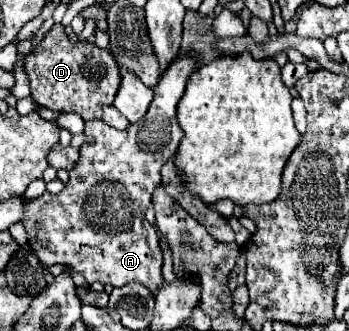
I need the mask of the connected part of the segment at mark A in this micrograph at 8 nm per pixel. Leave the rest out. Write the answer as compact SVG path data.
M179 56L155 86L147 114L123 132L103 120L85 122L87 142L79 150L81 160L71 170L65 188L59 194L45 192L41 198L25 202L25 218L21 224L43 264L71 266L81 272L89 284L95 280L111 286L139 282L149 288L151 294L161 288L163 252L157 228L145 220L145 210L151 204L155 188L161 184L159 172L163 164L167 164L179 148L181 128L177 126L175 108L195 68L193 58Z

